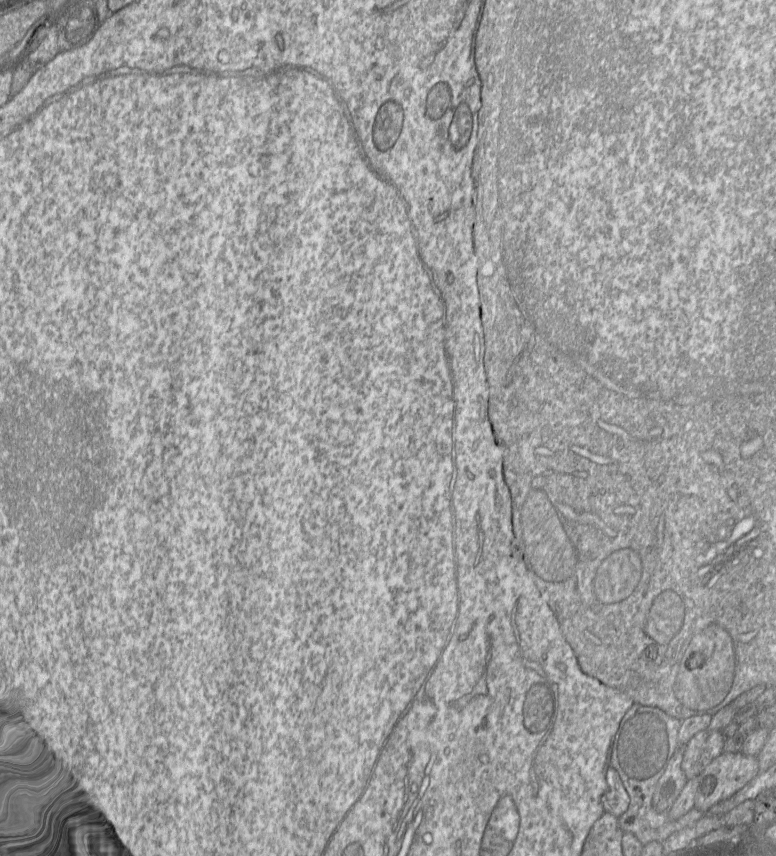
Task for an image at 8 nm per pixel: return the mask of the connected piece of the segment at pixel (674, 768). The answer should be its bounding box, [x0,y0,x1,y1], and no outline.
[652,742,688,812]

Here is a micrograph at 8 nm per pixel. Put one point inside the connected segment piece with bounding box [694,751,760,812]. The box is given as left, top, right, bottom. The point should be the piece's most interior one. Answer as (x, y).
(726, 774)

